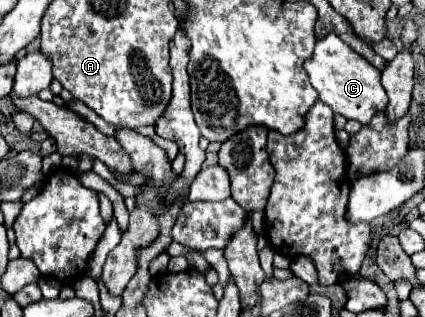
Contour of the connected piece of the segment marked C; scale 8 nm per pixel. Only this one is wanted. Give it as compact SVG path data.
M327 34L325 38L319 38L313 56L305 62L303 68L309 74L309 80L319 94L319 100L347 120L369 124L373 114L387 106L387 92L381 86L381 70L367 62L351 46L347 46L337 34Z

